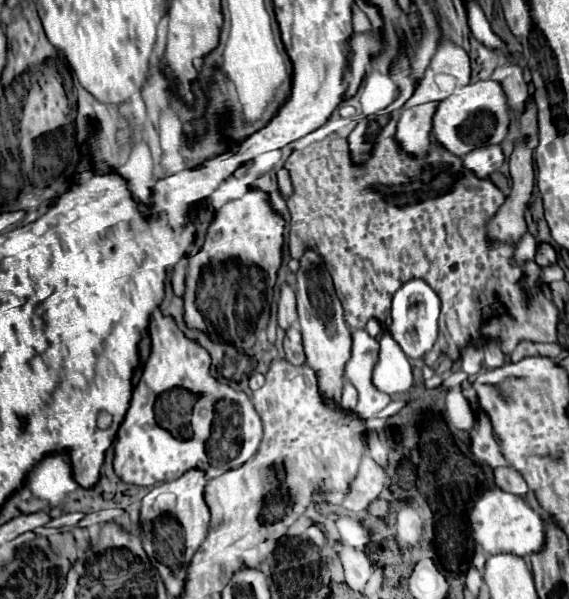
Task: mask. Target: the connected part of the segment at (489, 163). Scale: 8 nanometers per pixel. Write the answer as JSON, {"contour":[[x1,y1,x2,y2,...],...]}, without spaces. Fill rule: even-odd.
{"contour":[[482,146,464,156,464,166,476,172,478,178,488,178,504,162,504,152,500,146]]}

